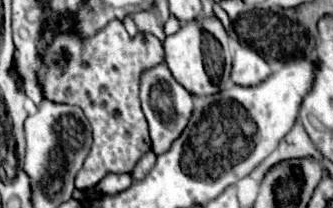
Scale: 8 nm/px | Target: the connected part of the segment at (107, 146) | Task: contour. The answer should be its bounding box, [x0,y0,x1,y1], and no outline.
[39,21,163,191]

